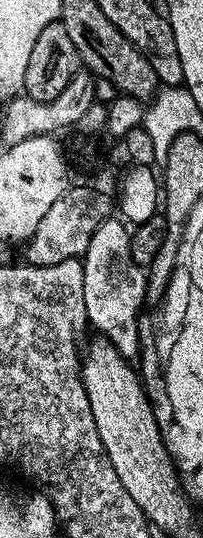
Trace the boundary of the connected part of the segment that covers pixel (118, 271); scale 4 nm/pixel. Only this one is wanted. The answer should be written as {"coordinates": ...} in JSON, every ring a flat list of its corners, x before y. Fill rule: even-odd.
{"coordinates":[[120,219,105,220,91,234,83,266,83,298,85,299,85,319,94,328,94,333,110,340,126,358,140,353,139,322,145,306,147,272,144,267,135,264,131,254,130,229]]}

